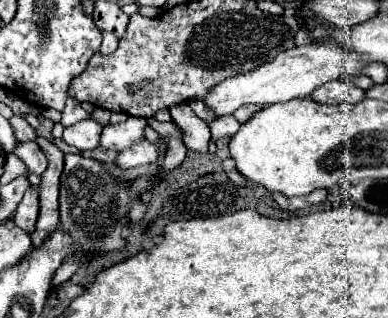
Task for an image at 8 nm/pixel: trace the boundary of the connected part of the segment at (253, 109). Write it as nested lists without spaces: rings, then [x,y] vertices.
[[[247,105],[247,107],[237,109],[237,111],[233,113],[233,117],[235,117],[239,123],[245,123],[245,121],[249,121],[249,119],[259,111],[259,109],[261,109],[259,105]]]

